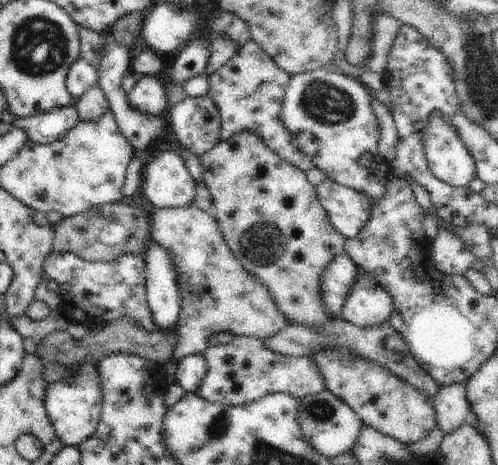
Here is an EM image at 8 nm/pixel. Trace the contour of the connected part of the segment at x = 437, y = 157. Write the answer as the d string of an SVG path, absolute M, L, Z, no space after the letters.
M432 113L428 120L428 126L422 134L425 135L424 146L430 172L438 180L442 180L450 186L469 188L470 182L477 177L476 162L474 162L473 156L470 156L464 141L458 136L456 128L452 126L449 115L445 117L443 113Z

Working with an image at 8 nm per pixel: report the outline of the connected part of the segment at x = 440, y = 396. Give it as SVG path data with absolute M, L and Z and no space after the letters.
M465 384L441 386L440 392L432 399L436 415L436 427L444 435L452 434L469 423L470 403L466 400Z

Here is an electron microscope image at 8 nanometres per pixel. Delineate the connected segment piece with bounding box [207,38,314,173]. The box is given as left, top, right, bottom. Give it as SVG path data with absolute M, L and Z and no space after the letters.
M251 38L244 46L242 50L237 52L226 64L223 64L212 76L209 78L209 91L208 96L216 103L219 110L219 117L221 120L221 135L222 141L232 138L234 134L242 132L242 130L250 130L254 134L258 134L264 142L278 156L282 156L286 162L290 162L292 166L300 168L304 173L310 168L314 167L310 156L306 156L306 153L302 150L298 150L298 146L294 146L294 138L290 134L289 130L286 130L282 126L282 102L285 96L285 92L290 82L291 74L288 74L285 70L278 68L278 65L254 42Z

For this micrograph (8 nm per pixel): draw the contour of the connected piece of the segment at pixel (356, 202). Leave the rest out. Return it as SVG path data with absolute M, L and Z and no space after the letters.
M328 178L316 185L315 190L330 224L344 238L356 236L368 224L373 207L370 202L374 199L366 198L363 192Z

